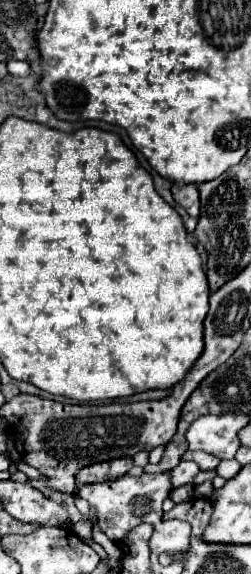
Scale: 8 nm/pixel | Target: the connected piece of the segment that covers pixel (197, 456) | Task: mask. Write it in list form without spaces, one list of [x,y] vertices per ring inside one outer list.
[[[186,452],[184,460],[196,462],[200,466],[200,470],[214,470],[218,466],[218,462],[220,462],[216,456],[206,454],[206,452]]]

